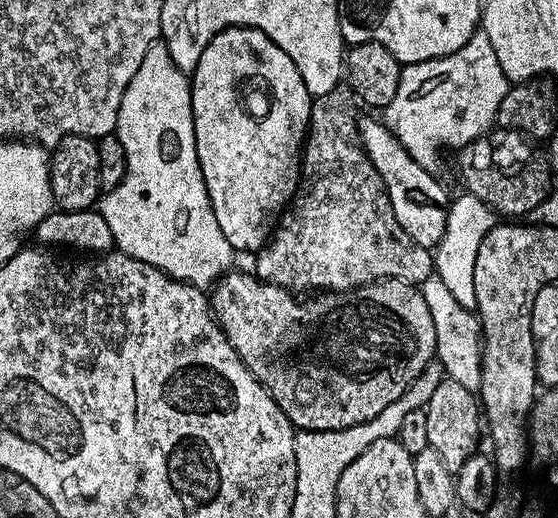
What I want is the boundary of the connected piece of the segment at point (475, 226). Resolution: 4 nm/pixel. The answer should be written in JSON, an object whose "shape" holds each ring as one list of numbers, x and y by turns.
{"shape":[[466,192,460,193,460,198,452,197,447,207,448,218,445,220,445,234,439,245,433,250,434,273,449,287,449,293,457,296,457,304,466,310,475,310,477,304,476,289,473,288,473,264,477,250,485,236,497,223,497,215,477,196]]}

